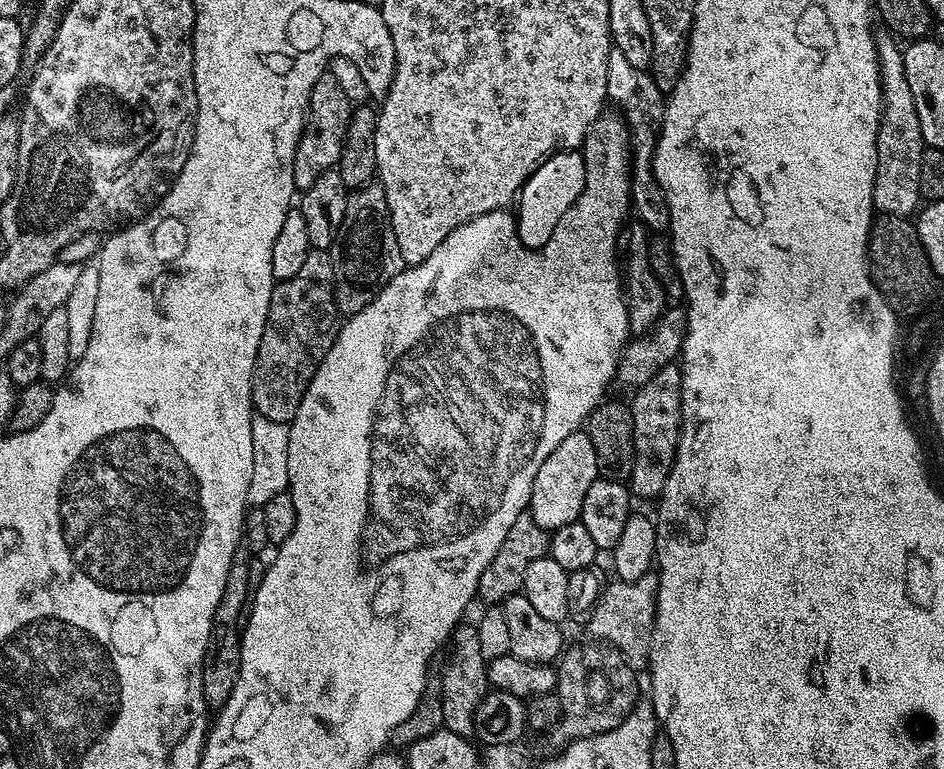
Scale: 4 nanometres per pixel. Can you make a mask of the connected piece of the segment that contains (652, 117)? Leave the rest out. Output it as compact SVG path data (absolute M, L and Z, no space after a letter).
M613 47L608 55L608 69L606 70L606 82L608 83L608 100L616 103L619 115L624 119L624 125L628 127L629 142L631 147L631 207L634 216L645 229L668 227L668 207L663 196L651 194L655 187L653 178L652 159L656 149L656 138L660 134L660 124L664 120L665 93L658 90L658 86L652 81L651 75L645 70L630 66L621 50Z

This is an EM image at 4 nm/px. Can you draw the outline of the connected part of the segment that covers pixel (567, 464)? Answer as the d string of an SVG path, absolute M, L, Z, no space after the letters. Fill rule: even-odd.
M581 430L570 434L570 438L562 438L554 454L550 454L546 462L542 462L542 467L538 469L538 478L534 478L530 511L538 526L551 534L557 528L577 523L586 490L590 490L597 478L594 442L590 442L587 431Z

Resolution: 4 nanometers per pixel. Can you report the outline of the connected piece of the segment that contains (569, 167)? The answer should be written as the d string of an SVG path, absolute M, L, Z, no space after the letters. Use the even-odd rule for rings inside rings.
M579 151L553 153L527 177L516 200L516 233L524 247L536 251L553 236L558 216L585 188L584 160Z

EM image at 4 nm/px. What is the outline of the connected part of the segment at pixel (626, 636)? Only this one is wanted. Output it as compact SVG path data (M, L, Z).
M648 571L637 581L613 579L613 584L603 589L587 617L588 632L593 641L617 648L633 670L644 670L648 666L648 651L652 641L652 627L656 621L656 595L660 577L655 571Z

